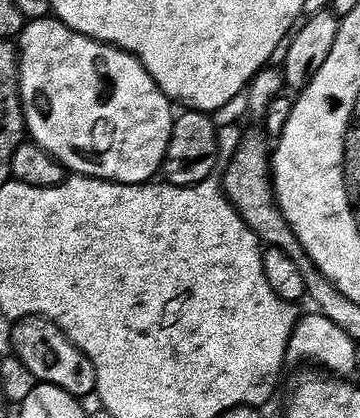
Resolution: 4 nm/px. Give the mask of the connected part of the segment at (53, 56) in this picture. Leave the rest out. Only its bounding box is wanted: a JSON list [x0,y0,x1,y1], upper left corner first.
[16,17,176,183]

